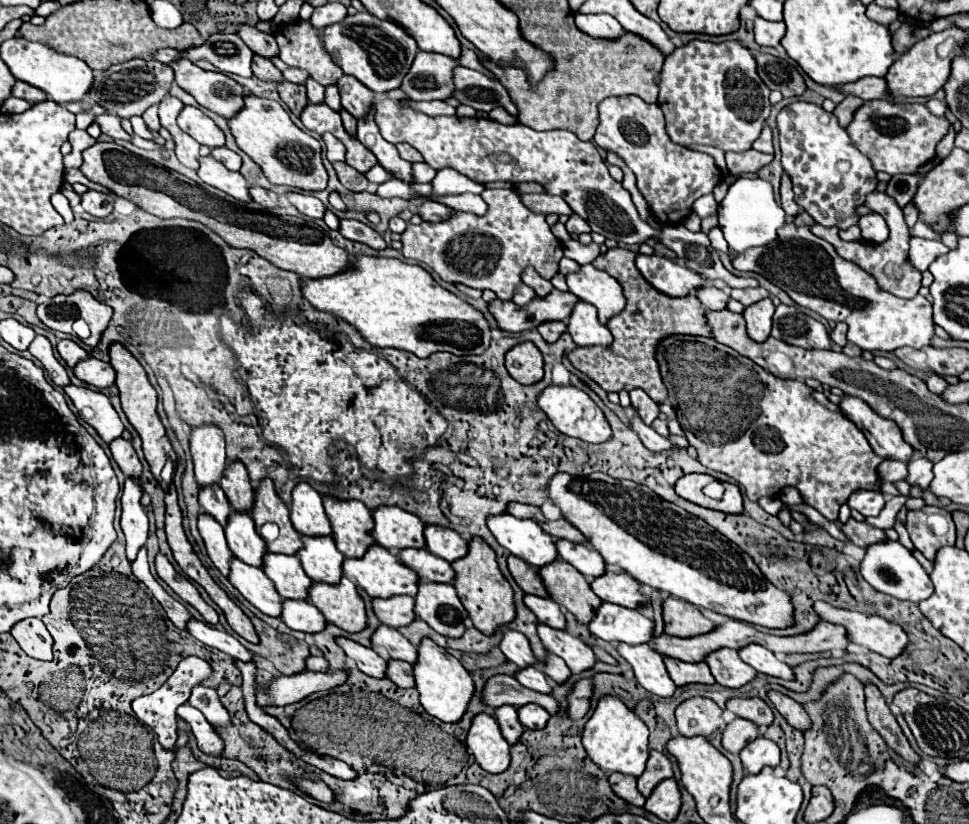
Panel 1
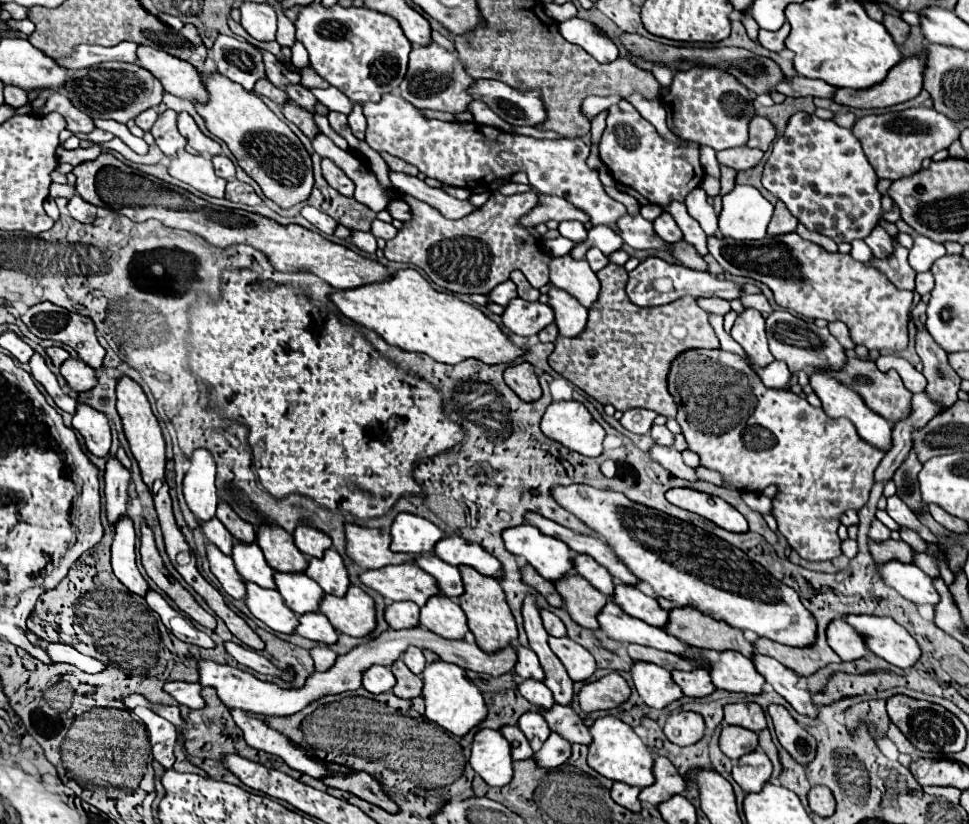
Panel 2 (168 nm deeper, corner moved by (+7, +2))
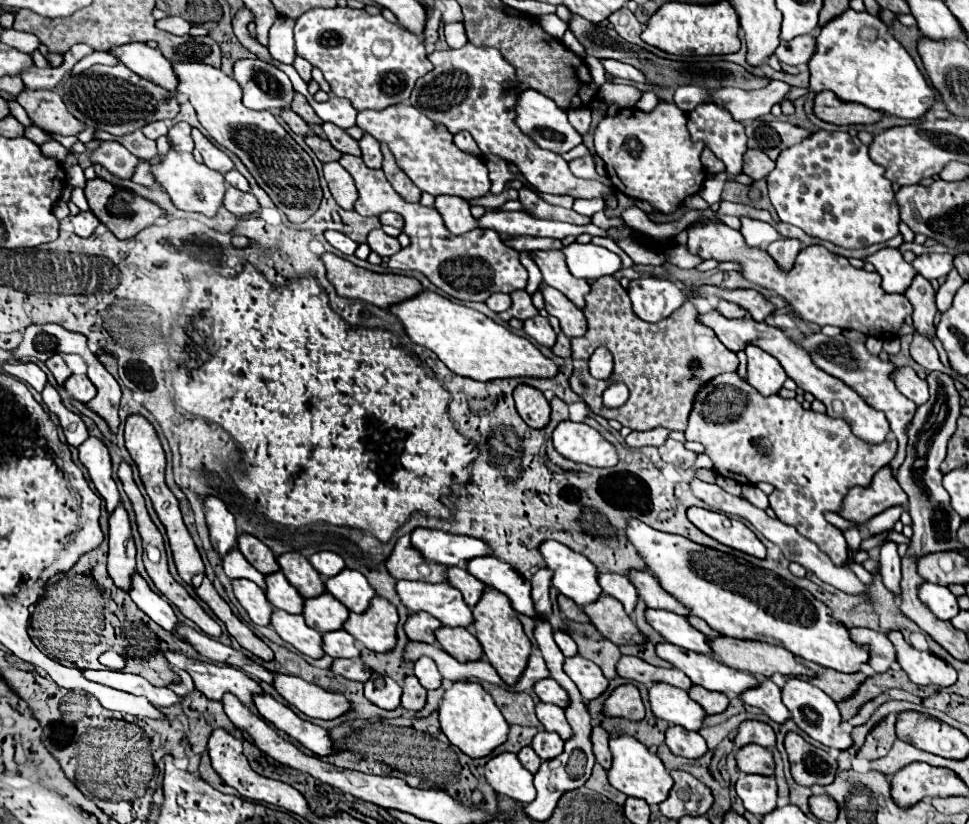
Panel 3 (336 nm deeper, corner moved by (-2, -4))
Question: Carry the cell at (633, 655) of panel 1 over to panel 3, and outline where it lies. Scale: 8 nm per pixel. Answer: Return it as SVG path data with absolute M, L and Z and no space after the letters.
M654 683L648 689L648 699L652 713L658 719L664 719L672 725L682 725L690 731L700 731L706 713L700 709L700 705L696 705L696 701L688 697L686 691L668 683Z

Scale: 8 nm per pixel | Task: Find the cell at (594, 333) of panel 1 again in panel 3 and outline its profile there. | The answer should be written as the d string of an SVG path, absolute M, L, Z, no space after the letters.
M542 285L542 295L546 301L546 311L560 321L560 329L566 337L582 337L586 333L584 311L578 309L564 297L560 291L554 291L548 285Z

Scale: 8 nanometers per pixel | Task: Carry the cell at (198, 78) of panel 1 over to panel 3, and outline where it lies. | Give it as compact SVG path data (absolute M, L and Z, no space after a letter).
M126 43L126 45L110 49L110 53L116 55L120 63L124 63L128 69L138 73L140 77L168 91L176 91L180 81L172 69L172 63L158 49L152 49L146 43Z

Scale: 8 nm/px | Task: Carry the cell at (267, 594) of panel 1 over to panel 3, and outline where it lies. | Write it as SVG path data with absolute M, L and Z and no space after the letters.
M274 609L270 615L270 625L286 643L296 647L300 653L314 659L324 655L320 639L322 635L316 633L316 629L308 629L302 615L288 615L282 609Z

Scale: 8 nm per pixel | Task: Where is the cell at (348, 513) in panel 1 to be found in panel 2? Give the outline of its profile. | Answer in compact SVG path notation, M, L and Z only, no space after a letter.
M347 525L347 555L361 569L381 569L387 565L413 563L415 555L399 555L389 549L391 533L379 529L363 529L357 525Z

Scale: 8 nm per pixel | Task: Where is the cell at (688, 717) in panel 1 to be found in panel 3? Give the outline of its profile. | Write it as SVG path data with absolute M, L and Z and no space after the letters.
M670 725L668 727L666 745L670 747L670 751L674 755L688 757L688 759L698 759L708 751L706 739L700 733L688 731L688 729L680 727L680 725Z

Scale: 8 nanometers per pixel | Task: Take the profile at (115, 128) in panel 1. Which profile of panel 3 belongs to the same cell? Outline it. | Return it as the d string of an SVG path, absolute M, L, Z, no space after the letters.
M24 89L18 95L18 103L26 109L30 121L44 131L58 135L78 135L86 129L82 121L68 113L62 97L56 91Z

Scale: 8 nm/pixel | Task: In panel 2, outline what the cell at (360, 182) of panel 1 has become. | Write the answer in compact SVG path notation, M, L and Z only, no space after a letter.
M323 159L321 161L321 171L323 171L323 179L341 195L345 197L353 197L353 181L331 161L331 159Z

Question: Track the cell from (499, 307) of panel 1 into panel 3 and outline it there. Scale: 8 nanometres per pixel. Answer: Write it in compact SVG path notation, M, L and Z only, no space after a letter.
M536 315L536 317L528 319L528 321L524 321L524 331L526 331L528 337L532 337L534 341L538 341L544 347L552 347L554 341L556 341L552 325L542 315Z

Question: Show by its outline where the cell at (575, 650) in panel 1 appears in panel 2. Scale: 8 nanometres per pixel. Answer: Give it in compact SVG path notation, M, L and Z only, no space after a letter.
M549 637L549 643L551 643L553 653L561 659L561 663L565 665L573 681L587 681L595 673L597 665L595 665L593 655L579 643L571 641L569 637L559 637L559 639Z

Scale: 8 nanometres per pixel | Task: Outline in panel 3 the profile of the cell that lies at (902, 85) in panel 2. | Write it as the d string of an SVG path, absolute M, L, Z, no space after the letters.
M822 91L822 93L816 95L816 99L814 99L814 113L822 121L836 123L836 125L876 123L876 121L880 121L886 115L886 113L880 113L880 111L874 111L874 109L868 109L866 105L840 101L834 93L828 93L828 91Z

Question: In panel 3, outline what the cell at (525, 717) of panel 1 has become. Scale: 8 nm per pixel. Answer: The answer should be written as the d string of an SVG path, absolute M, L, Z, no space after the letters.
M538 731L534 735L534 741L532 741L532 749L538 753L540 759L554 759L562 753L564 749L564 741L560 739L560 735L556 733L548 733L548 731Z

